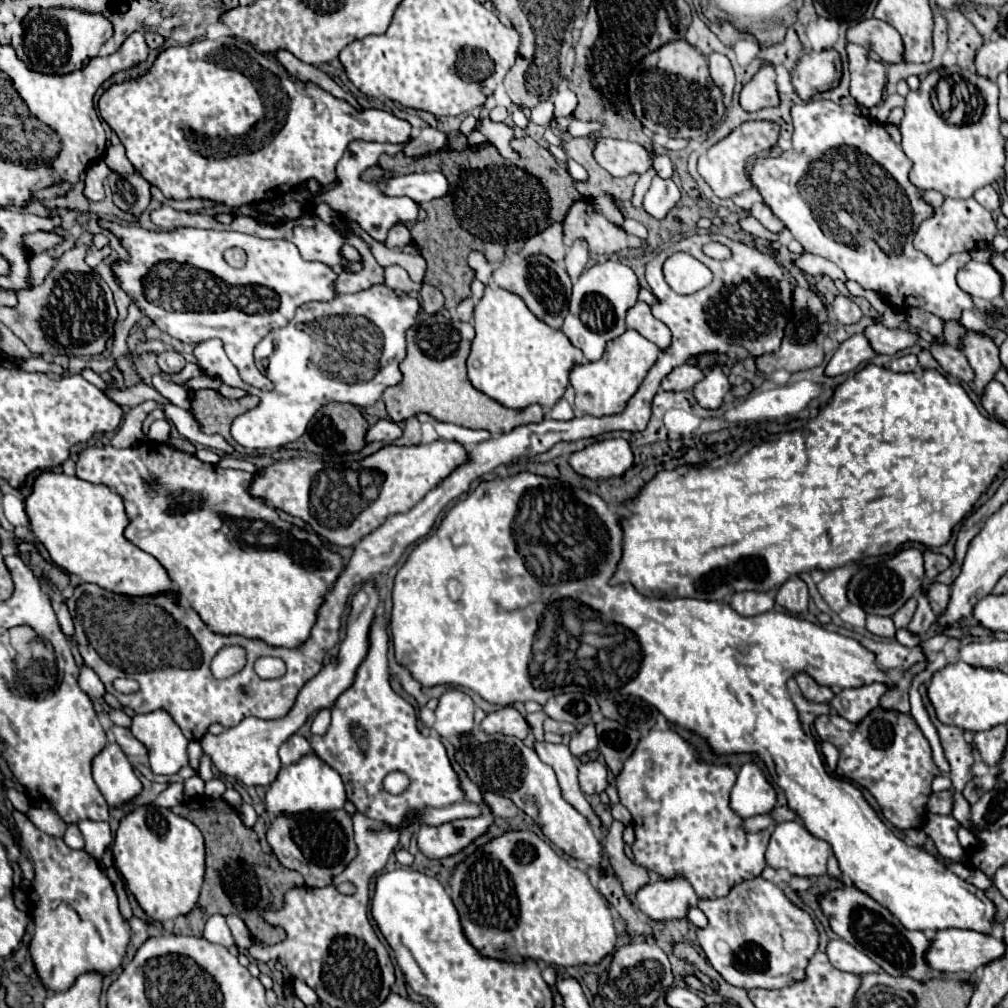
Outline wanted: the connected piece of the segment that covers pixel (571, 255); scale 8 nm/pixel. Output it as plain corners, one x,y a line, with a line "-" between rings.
575,241
565,255
565,269
567,269
567,273
573,281
583,273
583,269
587,267
587,261
589,261
587,243
585,241

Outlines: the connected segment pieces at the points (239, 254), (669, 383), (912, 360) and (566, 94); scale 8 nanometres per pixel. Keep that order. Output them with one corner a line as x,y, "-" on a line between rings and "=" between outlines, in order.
233,247
233,249
227,251
227,263
229,263
229,265
233,265
233,267
243,267
245,261
247,261
247,255
245,255
243,249
=
681,365
677,369
673,369
663,381
661,387
663,391
691,391
691,387
695,383
699,383
703,377
699,367
693,365
=
903,355
891,363
891,371
913,371
917,367
915,355
=
563,87
563,89
557,91
557,97
555,97
553,105
555,105
555,117
567,117
577,107
577,97
567,87

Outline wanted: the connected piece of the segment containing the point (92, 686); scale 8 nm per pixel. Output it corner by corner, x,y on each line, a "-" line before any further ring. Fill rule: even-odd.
81,665
79,671
79,687
89,695
89,697
103,697
105,695
105,687
101,683
101,679
97,677
97,673
89,667
89,665

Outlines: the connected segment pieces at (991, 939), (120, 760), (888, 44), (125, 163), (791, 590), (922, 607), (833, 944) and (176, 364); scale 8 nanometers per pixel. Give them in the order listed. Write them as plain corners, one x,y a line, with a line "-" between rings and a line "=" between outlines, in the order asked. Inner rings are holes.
943,929
933,937
933,945
927,951
927,963
939,973
975,973
979,967
1003,957
1005,941
1003,937
971,931
971,929
=
109,743
93,759
93,779
113,809
131,803
143,789
125,753
115,743
=
865,19
847,31
847,41
875,51
883,63
905,63
905,45
897,29
879,19
=
111,145
105,151
105,163
111,171
117,171
121,175
131,175
135,169
131,165
131,161
125,155
125,147
123,145
=
791,577
777,591
777,603
789,613
807,613
809,591
801,577
=
923,587
923,591
919,591
915,595
915,599
917,599
919,605
917,605
915,617
913,617
913,621
911,621
911,625
907,629
917,633
917,635
925,635
925,631
931,627
931,623
937,619
937,615
931,611
931,605
929,605
927,595
925,595
925,587
=
843,939
829,941
827,945
827,957
831,965
835,965
841,971
853,973
853,975
863,975
863,973
879,973
881,967
875,965
865,953
857,951
853,945
849,945
=
163,351
159,355
159,367
163,367
165,373
179,373
185,367
185,359
177,351

